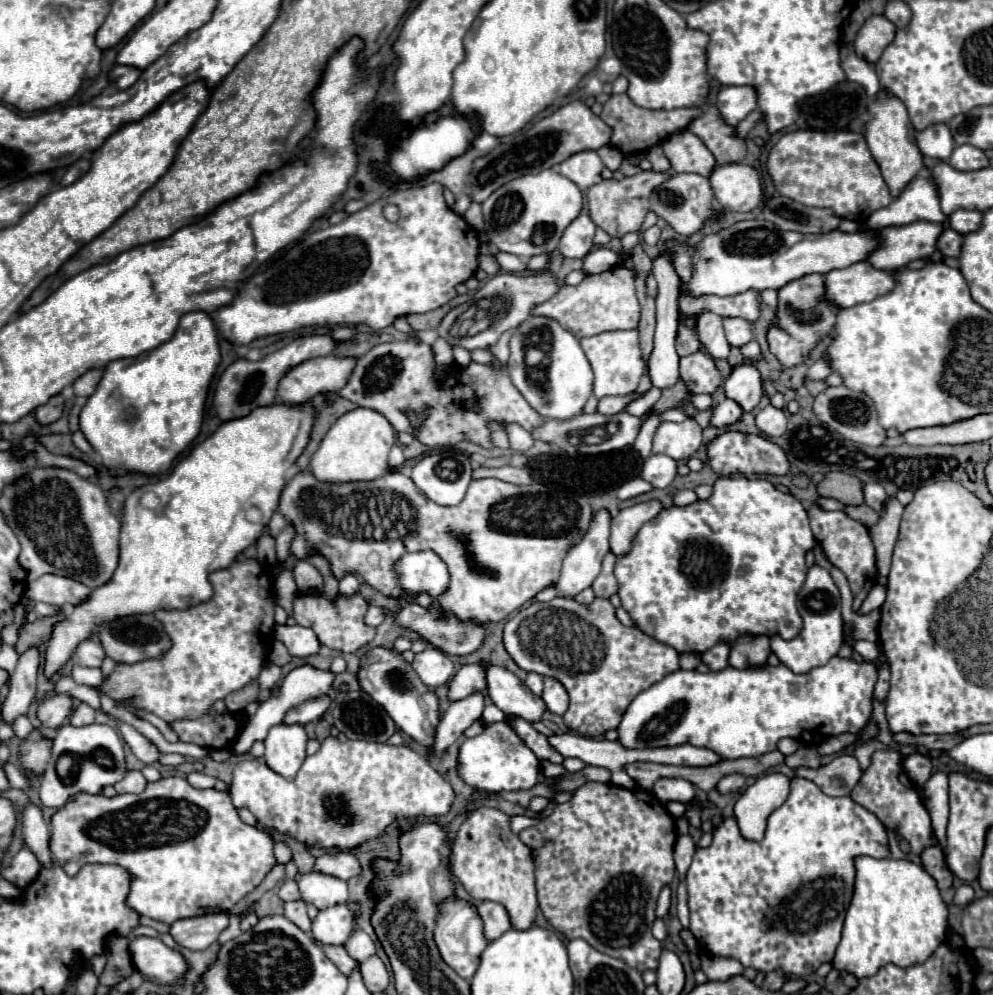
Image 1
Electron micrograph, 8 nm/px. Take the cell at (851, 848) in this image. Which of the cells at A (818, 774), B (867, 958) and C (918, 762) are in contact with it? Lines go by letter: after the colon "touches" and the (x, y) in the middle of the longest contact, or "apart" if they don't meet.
A: touches (820, 788)
B: touches (852, 896)
C: apart

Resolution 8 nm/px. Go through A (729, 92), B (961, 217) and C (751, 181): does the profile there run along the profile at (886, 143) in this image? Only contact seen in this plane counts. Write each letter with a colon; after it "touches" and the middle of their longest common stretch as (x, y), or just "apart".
A: apart
B: apart
C: apart

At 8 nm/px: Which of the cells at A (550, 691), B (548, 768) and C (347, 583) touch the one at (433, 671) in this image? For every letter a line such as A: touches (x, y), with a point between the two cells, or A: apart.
A: apart
B: apart
C: apart

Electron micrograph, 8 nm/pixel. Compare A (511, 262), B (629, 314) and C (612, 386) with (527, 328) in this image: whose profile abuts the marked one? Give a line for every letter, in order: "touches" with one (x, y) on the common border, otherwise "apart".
A: apart
B: touches (559, 322)
C: touches (589, 364)

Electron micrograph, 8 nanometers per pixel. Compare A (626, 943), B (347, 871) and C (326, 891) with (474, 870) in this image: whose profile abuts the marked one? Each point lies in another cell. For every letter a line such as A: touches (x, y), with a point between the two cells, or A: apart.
A: touches (533, 867)
B: apart
C: apart

